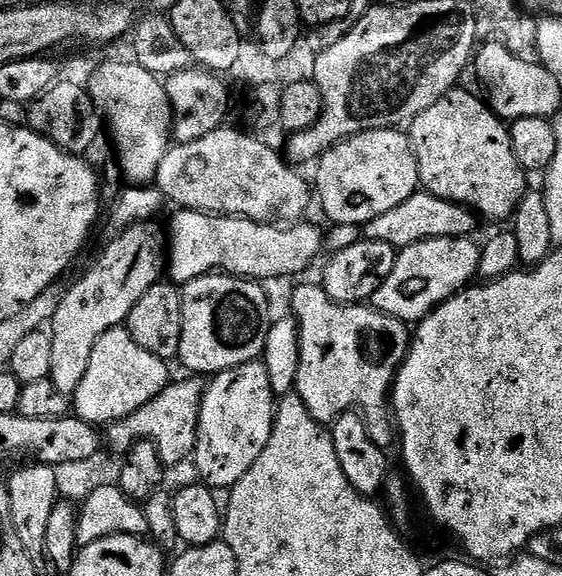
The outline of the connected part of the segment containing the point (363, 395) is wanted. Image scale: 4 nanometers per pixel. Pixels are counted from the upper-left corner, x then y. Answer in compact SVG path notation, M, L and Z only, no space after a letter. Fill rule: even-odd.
M304 283L292 295L292 311L300 327L300 364L294 388L295 394L306 405L310 417L321 425L331 425L346 411L355 409L368 424L370 437L379 447L393 446L398 432L390 406L392 385L396 374L408 355L410 327L401 319L390 317L371 305L349 305L336 303L326 294L323 286Z

